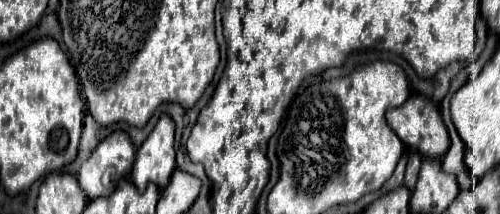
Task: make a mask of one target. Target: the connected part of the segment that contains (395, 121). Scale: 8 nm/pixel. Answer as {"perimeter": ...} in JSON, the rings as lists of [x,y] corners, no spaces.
{"perimeter":[[[410,97],[404,105],[388,109],[386,121],[404,145],[414,147],[424,157],[442,157],[448,151],[450,139],[442,117],[424,97]]]}

